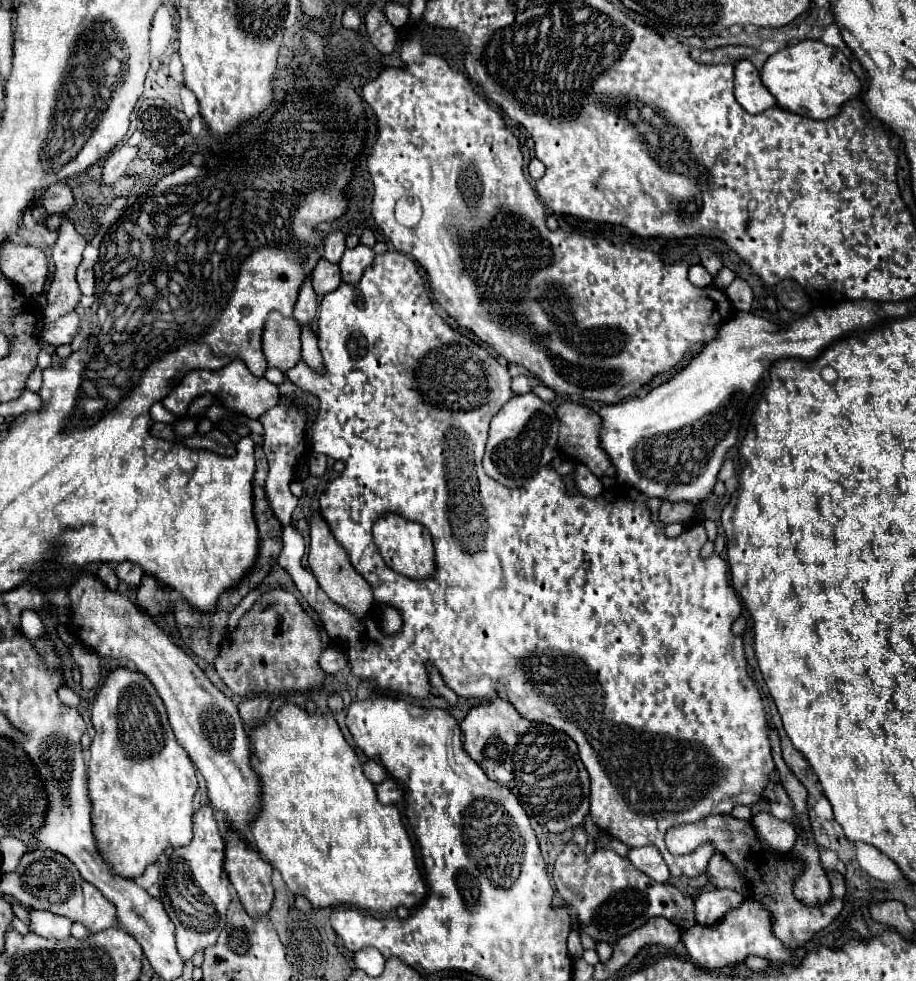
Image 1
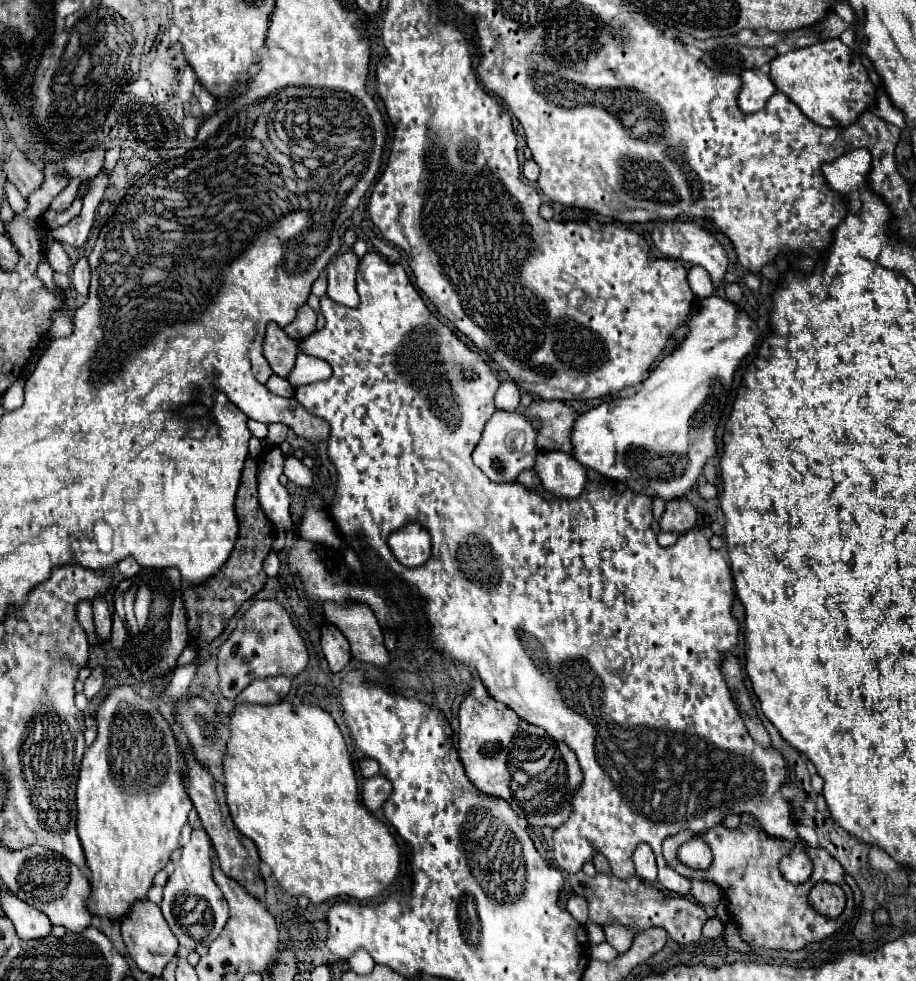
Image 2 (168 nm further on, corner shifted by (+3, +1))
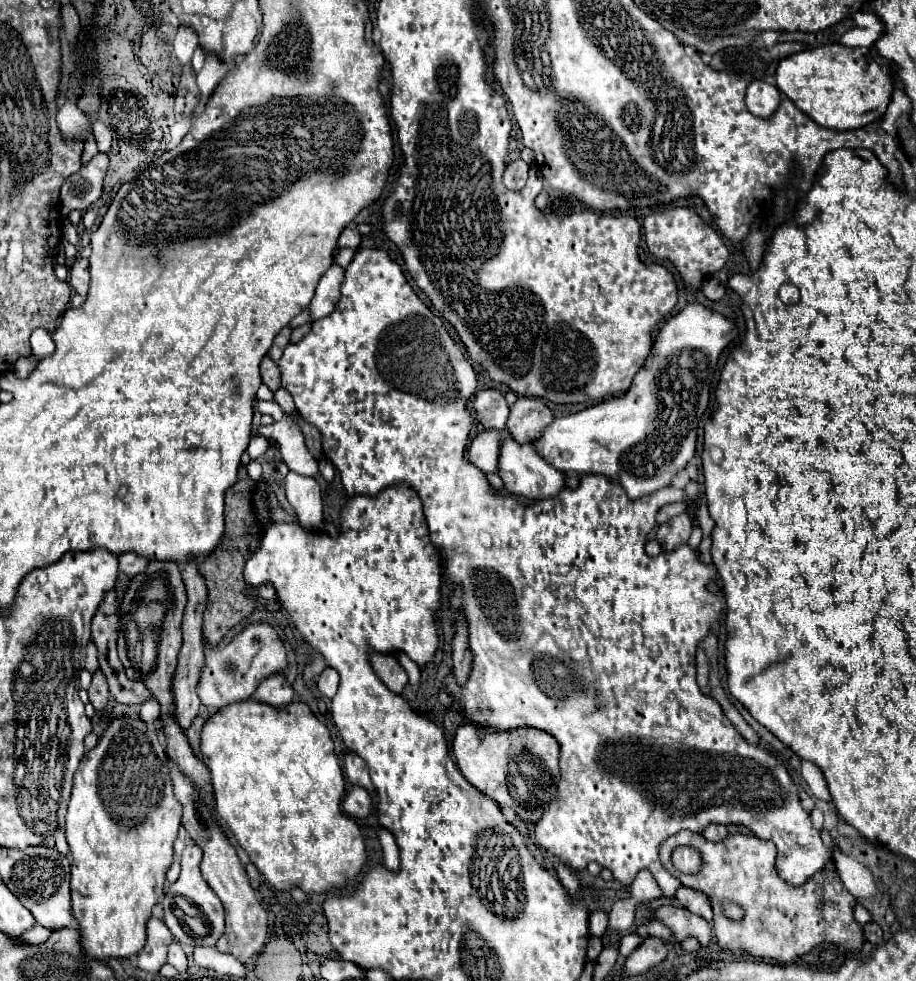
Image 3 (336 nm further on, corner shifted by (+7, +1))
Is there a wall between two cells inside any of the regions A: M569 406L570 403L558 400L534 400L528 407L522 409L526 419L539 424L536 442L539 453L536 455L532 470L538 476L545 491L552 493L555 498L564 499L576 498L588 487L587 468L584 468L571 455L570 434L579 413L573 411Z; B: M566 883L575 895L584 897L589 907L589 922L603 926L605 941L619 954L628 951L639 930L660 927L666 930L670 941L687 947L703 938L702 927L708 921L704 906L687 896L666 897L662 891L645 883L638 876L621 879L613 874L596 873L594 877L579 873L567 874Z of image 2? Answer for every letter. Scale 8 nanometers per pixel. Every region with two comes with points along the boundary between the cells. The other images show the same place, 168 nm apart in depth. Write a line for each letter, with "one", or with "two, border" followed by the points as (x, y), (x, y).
A: two, border (539, 450), (554, 449), (570, 454)
B: two, border (602, 925), (606, 922), (615, 921), (626, 926), (634, 926), (638, 930)

